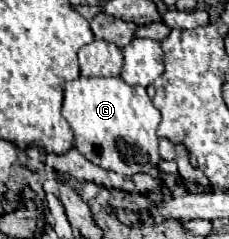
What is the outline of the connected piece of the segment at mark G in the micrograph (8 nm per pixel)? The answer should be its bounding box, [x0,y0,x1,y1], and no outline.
[63,76,161,174]

